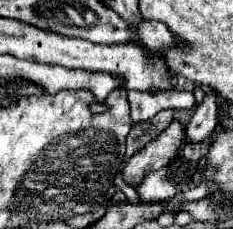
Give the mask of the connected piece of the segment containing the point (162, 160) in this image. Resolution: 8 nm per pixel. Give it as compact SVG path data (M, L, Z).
M171 121L171 125L161 131L159 137L149 141L141 151L137 151L123 169L123 179L129 183L131 179L139 179L147 171L155 171L159 167L167 167L177 155L185 141L185 125L181 121Z

